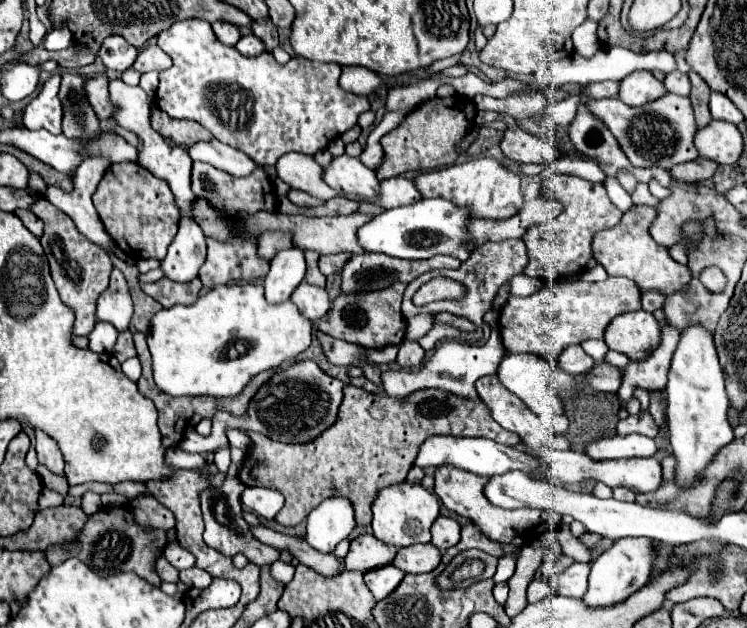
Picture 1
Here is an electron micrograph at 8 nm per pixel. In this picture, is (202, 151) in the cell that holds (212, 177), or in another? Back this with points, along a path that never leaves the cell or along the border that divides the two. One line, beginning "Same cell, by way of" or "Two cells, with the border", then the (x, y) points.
Two cells, with the border (193, 161), (211, 164), (237, 177), (249, 176), (258, 166)

